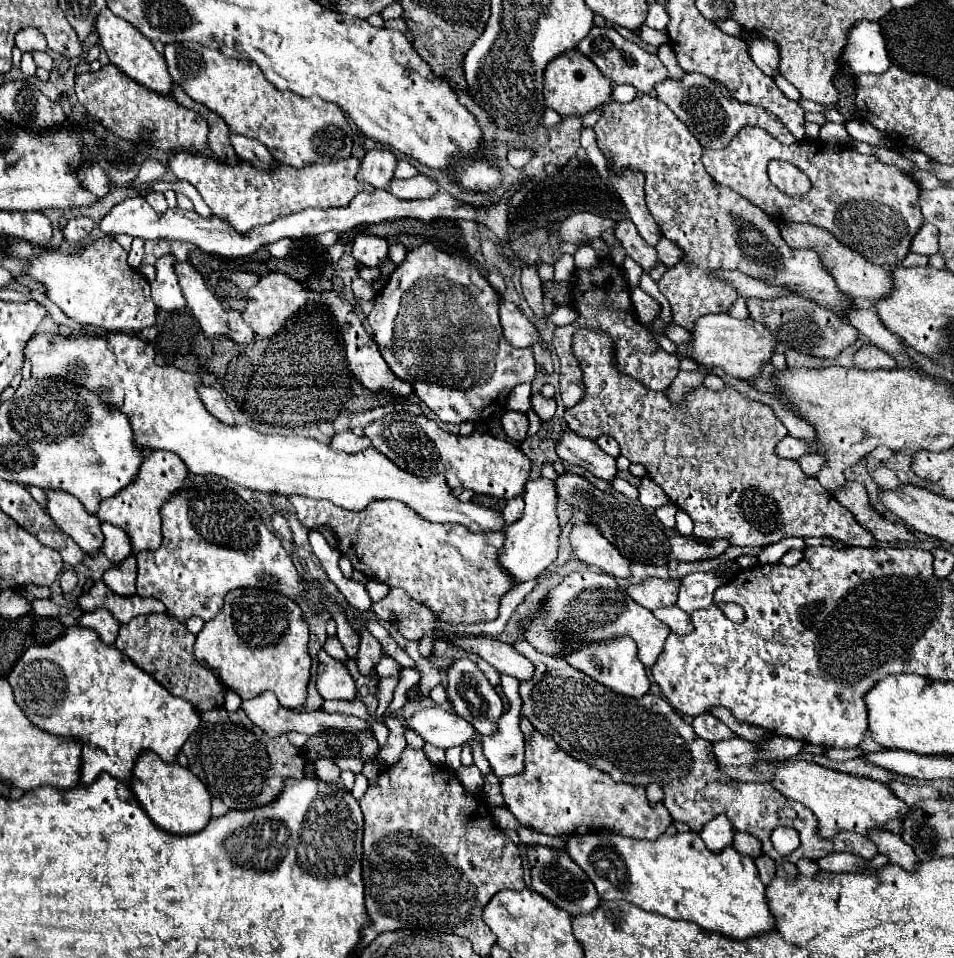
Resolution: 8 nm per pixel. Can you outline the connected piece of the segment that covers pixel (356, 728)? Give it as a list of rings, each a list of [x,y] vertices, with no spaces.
[[[265,691],[261,693],[259,697],[255,699],[249,699],[249,701],[243,701],[241,703],[241,709],[247,713],[247,717],[257,725],[261,727],[269,737],[277,737],[277,735],[285,735],[289,731],[297,731],[297,733],[307,733],[307,735],[321,735],[325,733],[327,729],[341,729],[341,731],[349,731],[353,735],[357,733],[369,733],[373,735],[373,729],[369,723],[365,723],[363,719],[357,719],[357,717],[351,717],[351,715],[345,715],[345,713],[325,713],[325,711],[293,711],[293,709],[285,709],[277,703],[275,695],[271,691]]]

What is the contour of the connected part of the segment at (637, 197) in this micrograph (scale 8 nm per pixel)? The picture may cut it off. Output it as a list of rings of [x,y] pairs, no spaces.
[[[609,169],[611,173],[611,179],[613,179],[613,185],[615,185],[615,191],[619,193],[621,201],[625,203],[627,211],[629,211],[629,217],[631,221],[637,225],[637,231],[641,233],[641,237],[647,241],[647,245],[655,247],[657,241],[661,239],[661,233],[659,233],[659,227],[655,225],[647,205],[645,205],[645,197],[643,197],[643,175],[641,173],[629,173],[629,171],[623,171],[623,175],[613,175],[613,171]]]

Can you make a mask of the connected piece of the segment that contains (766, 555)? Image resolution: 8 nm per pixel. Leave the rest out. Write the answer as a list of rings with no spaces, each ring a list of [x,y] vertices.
[[[783,539],[771,547],[765,547],[761,553],[759,553],[759,561],[761,563],[779,563],[781,557],[791,551],[791,549],[805,549],[805,541],[803,539]]]

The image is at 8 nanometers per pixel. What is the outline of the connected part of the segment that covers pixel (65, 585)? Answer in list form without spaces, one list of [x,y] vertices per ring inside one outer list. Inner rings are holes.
[[[73,569],[63,571],[63,575],[61,575],[61,589],[63,589],[63,593],[71,593],[75,589],[75,585],[77,585],[75,571]]]

